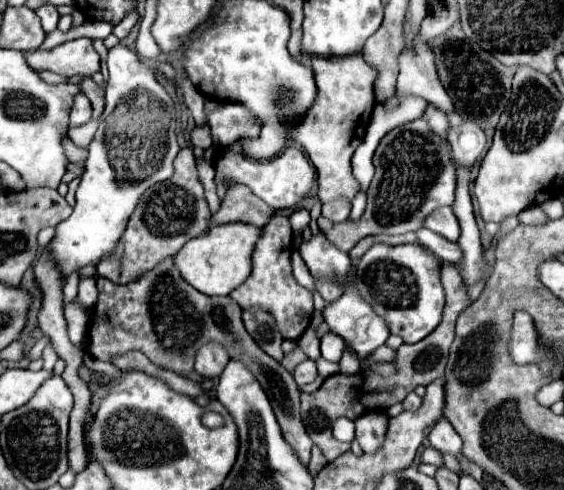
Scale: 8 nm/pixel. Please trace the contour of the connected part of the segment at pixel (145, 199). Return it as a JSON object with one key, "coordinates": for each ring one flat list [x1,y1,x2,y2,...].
{"coordinates":[[186,146,178,152,174,160,174,176,166,182,150,186,142,194,142,200,134,210,134,216,130,216,128,228,122,240,118,242,116,252,106,260,102,260,96,272,98,276,108,278,114,284,130,284,138,276,146,274,156,264,160,264,164,258,178,252,178,248,182,248,186,240,208,232,208,220,210,220,210,208,198,178,194,152,192,146]]}

